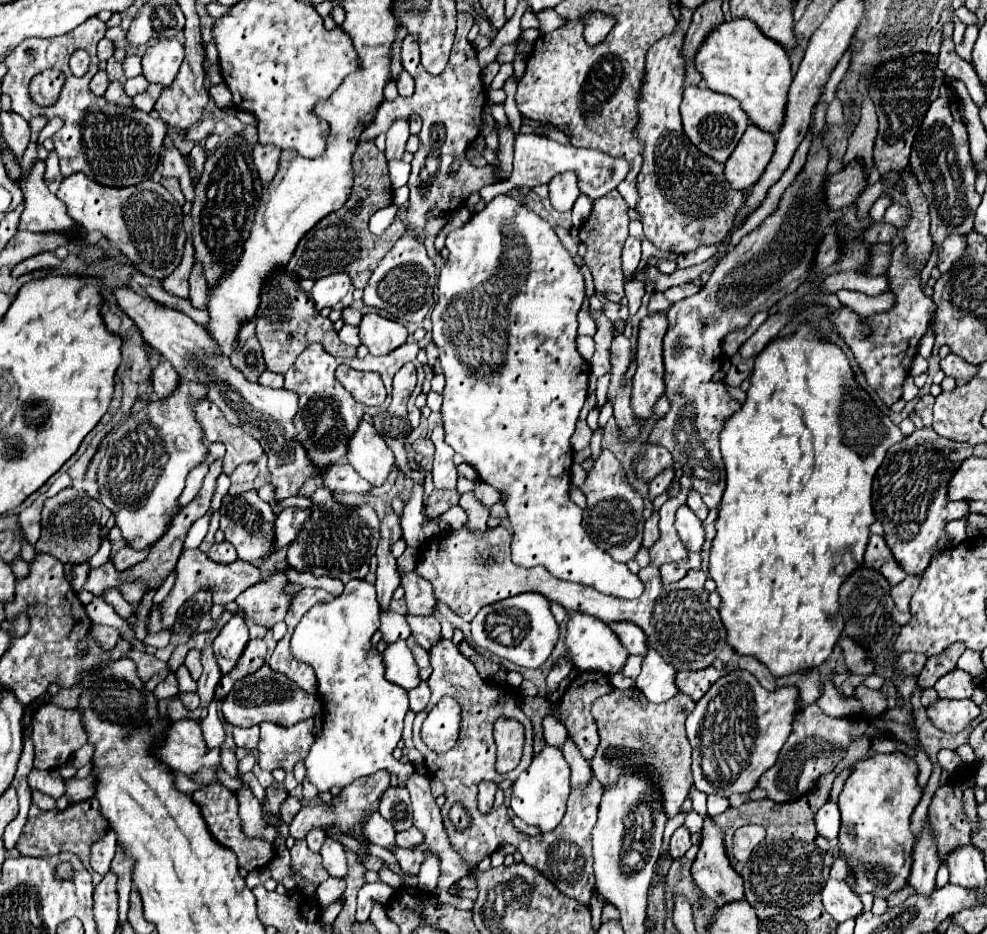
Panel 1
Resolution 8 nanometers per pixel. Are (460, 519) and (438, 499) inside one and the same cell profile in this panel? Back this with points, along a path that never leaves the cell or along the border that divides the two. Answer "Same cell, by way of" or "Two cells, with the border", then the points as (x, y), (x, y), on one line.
Two cells, with the border (426, 518), (437, 518), (444, 514), (445, 512), (447, 512), (451, 507), (459, 505)

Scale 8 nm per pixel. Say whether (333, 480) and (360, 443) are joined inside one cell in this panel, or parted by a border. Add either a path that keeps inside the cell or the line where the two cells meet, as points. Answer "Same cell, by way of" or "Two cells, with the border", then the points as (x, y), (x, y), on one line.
Two cells, with the border (345, 460), (348, 461), (348, 463), (359, 473), (359, 476), (362, 476), (365, 480), (368, 480), (374, 487)

